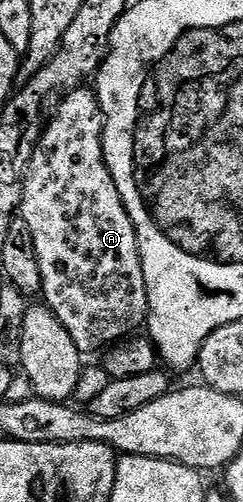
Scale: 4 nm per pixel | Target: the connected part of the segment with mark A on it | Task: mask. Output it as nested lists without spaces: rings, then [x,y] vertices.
[[[81,87],[78,89],[73,89],[70,93],[65,93],[62,100],[57,104],[54,112],[48,118],[48,124],[44,126],[44,134],[40,136],[40,141],[36,144],[36,150],[34,151],[34,155],[32,156],[32,162],[30,163],[30,167],[28,168],[28,177],[24,181],[24,194],[22,195],[22,199],[20,200],[20,207],[18,210],[18,215],[21,217],[26,224],[30,227],[30,231],[34,231],[34,251],[38,251],[38,267],[42,271],[42,297],[46,302],[49,309],[54,311],[54,315],[60,322],[62,323],[62,327],[66,327],[66,331],[70,331],[70,339],[74,339],[74,343],[77,347],[80,348],[81,354],[88,355],[88,352],[91,349],[100,349],[103,350],[105,347],[111,347],[116,344],[118,341],[123,341],[135,334],[137,332],[136,329],[145,324],[148,319],[148,288],[146,287],[146,279],[144,278],[144,272],[142,271],[142,259],[140,258],[140,248],[138,247],[138,243],[136,242],[136,228],[134,227],[134,223],[130,219],[130,215],[126,211],[126,207],[122,203],[122,195],[118,195],[118,187],[114,183],[114,179],[110,175],[110,171],[108,170],[108,164],[106,163],[106,159],[104,158],[104,113],[100,110],[100,101],[96,97],[95,92],[91,88]]]

